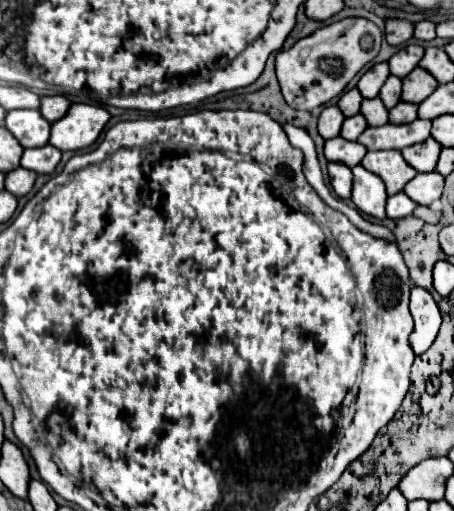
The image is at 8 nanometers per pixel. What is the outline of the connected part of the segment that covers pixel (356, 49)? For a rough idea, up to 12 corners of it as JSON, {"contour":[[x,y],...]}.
{"contour":[[344,18],[276,56],[286,104],[314,110],[372,58],[382,32]]}

